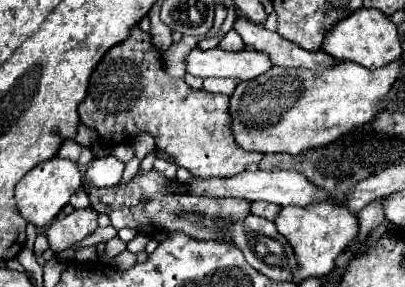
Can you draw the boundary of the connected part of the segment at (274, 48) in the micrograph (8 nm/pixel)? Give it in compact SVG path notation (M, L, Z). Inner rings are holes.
M236 18L234 30L242 36L246 46L264 52L272 58L276 66L298 66L298 68L310 68L310 70L326 70L336 64L336 60L326 54L324 50L304 50L286 38L282 38L278 32L266 30L262 24L254 24L246 18Z

